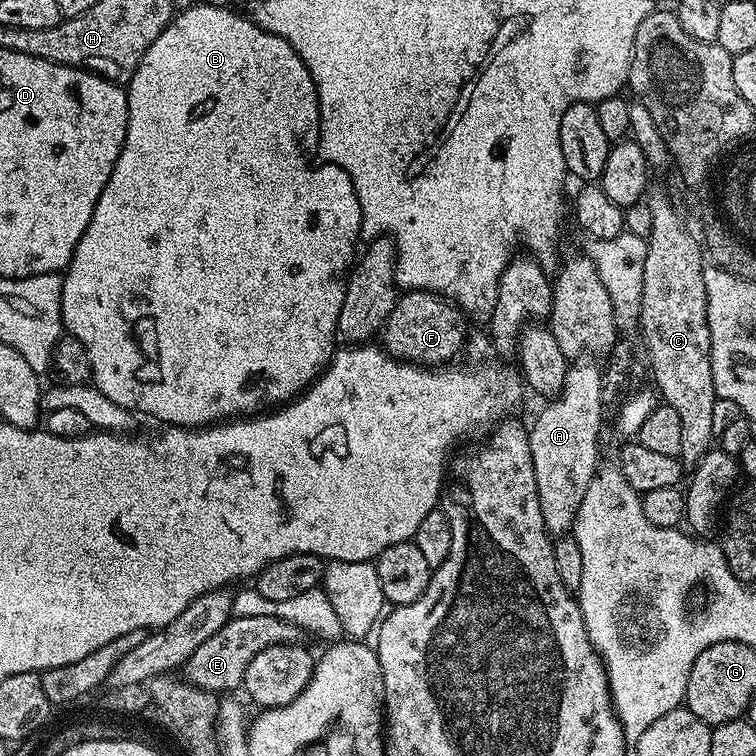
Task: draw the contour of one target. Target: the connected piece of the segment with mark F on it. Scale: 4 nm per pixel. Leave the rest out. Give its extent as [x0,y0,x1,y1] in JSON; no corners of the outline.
[382,291,468,366]

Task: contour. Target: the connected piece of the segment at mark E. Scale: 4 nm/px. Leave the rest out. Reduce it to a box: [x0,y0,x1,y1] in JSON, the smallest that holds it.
[182,615,302,694]

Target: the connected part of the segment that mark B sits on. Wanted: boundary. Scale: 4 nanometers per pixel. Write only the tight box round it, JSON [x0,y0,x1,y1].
[62,2,362,428]

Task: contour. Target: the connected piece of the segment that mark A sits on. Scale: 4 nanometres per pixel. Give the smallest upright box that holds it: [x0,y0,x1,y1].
[528,363,606,538]

